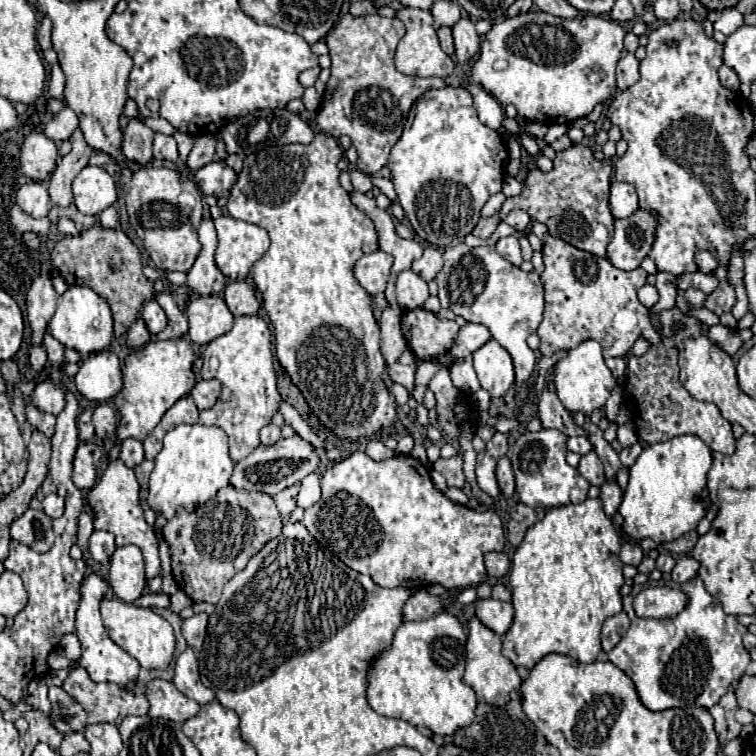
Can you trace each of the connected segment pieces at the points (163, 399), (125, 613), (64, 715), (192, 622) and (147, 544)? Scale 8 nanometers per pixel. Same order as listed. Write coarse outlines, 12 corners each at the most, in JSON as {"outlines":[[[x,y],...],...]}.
{"outlines":[[[185,338],[125,358],[117,438],[145,438],[191,392]],[[101,600],[109,638],[143,668],[169,666],[171,624],[151,608]],[[61,686],[49,688],[57,730],[77,732],[87,714]],[[195,614],[181,624],[187,644],[201,650],[207,614]],[[121,460],[89,490],[95,530],[143,552],[147,578],[161,572],[157,538],[139,484]]]}

